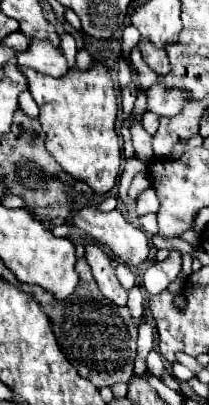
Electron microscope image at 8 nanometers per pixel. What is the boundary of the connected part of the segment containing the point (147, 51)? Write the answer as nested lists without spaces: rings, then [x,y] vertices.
[[[141,39],[139,41],[139,49],[143,53],[145,63],[159,75],[167,75],[169,73],[169,59],[163,47],[153,47],[153,43],[149,43],[149,39]]]

